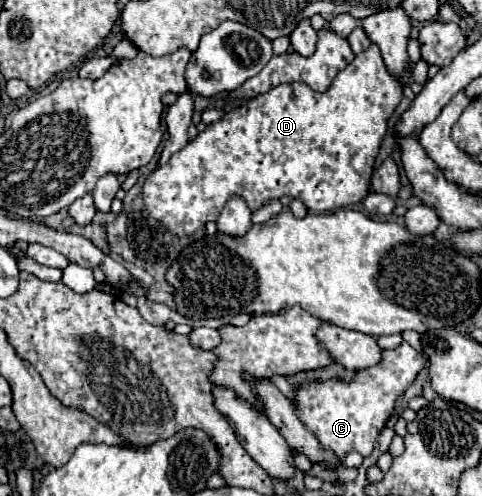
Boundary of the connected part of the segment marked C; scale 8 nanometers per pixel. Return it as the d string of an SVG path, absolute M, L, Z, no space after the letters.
M401 343L397 349L385 351L383 361L375 367L377 375L369 375L371 369L363 369L351 383L341 383L335 379L299 387L295 411L305 427L317 435L321 445L335 451L337 457L343 459L349 451L357 451L367 457L371 455L375 441L385 427L387 415L393 411L395 399L415 381L423 367L425 357L409 343Z

